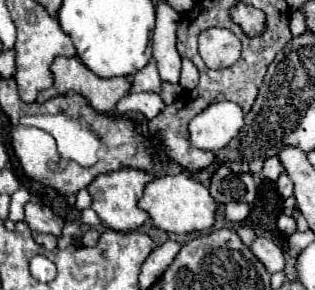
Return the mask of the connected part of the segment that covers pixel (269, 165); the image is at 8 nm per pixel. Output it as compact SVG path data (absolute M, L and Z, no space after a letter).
M271 156L271 158L265 160L261 172L263 172L265 178L269 178L269 180L277 180L279 174L283 172L283 164L279 164L279 158L277 158L277 156Z

